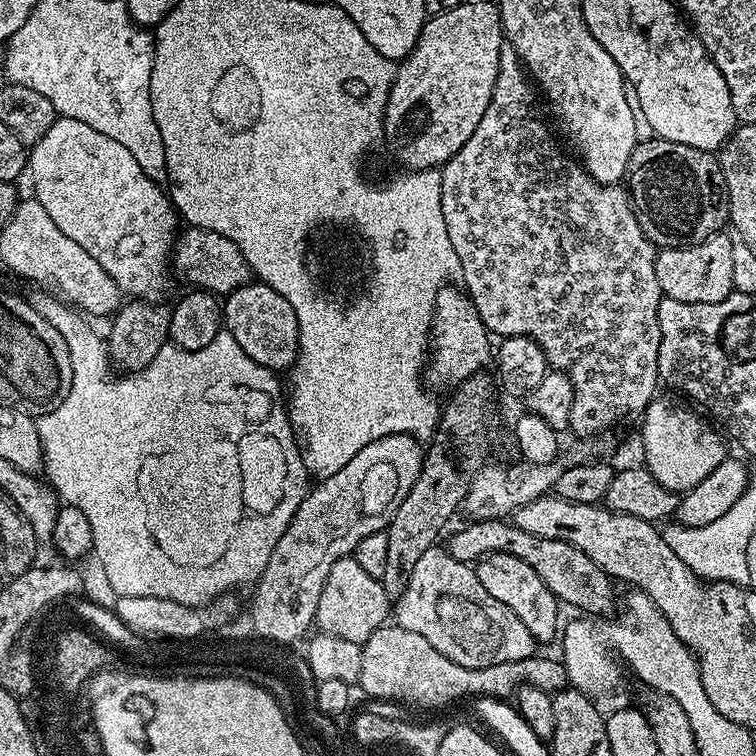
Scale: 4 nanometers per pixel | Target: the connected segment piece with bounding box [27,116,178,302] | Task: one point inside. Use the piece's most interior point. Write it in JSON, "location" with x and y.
{"location":[94,189]}

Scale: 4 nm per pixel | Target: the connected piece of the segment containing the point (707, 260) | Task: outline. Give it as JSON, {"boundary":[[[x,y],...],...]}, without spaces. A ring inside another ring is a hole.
{"boundary":[[[717,234],[690,246],[657,251],[654,274],[658,274],[658,286],[667,299],[691,304],[713,304],[722,302],[733,292],[734,258],[737,253],[732,249],[733,237],[724,235]]]}

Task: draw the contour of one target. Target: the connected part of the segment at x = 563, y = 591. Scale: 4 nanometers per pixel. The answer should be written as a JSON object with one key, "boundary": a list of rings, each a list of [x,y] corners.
{"boundary":[[[507,519],[473,520],[466,524],[465,528],[458,529],[446,541],[448,552],[458,558],[458,562],[472,564],[492,552],[514,554],[514,558],[522,558],[526,566],[534,566],[534,574],[542,578],[542,582],[555,594],[561,605],[569,604],[580,611],[577,613],[587,614],[592,618],[607,617],[615,604],[617,607],[618,596],[616,600],[612,577],[600,569],[598,562],[586,558],[586,554],[582,554],[578,546],[570,546],[554,538],[538,538],[538,534],[530,534],[530,530],[522,530],[515,522],[509,522]]]}

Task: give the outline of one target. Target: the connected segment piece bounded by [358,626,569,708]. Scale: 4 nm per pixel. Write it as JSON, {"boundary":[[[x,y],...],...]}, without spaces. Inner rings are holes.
{"boundary":[[[399,626],[374,630],[362,647],[364,653],[358,688],[376,700],[397,700],[400,704],[413,704],[416,708],[440,708],[463,696],[508,698],[525,684],[553,694],[569,687],[568,675],[559,659],[547,660],[543,654],[537,654],[518,662],[502,662],[485,668],[458,666],[458,662],[450,662],[446,654],[438,654],[422,634],[414,634],[414,630]]]}

